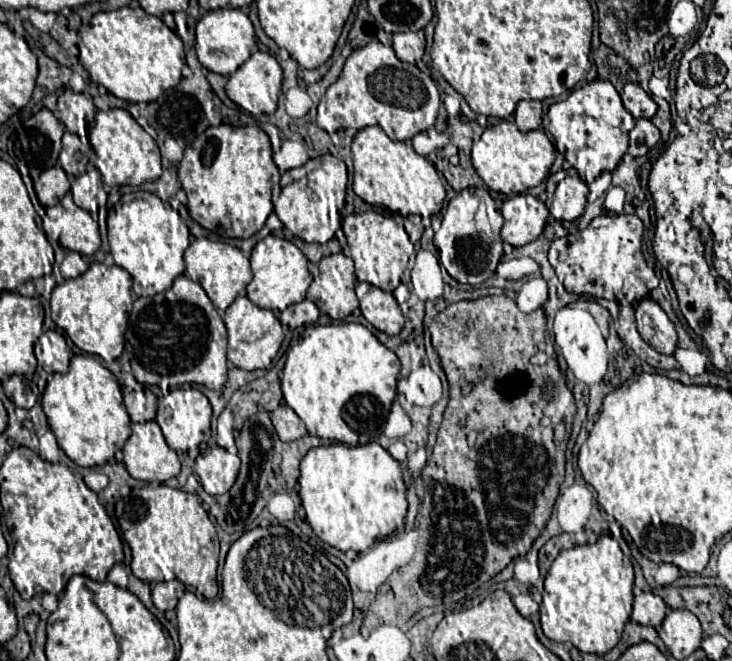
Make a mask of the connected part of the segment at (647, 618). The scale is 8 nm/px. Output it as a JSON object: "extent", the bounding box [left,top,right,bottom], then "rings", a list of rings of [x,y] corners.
{"extent":[632,592,668,628],"rings":[[[644,592],[634,598],[632,620],[636,620],[638,624],[658,628],[664,620],[666,612],[668,612],[668,606],[664,604],[664,600],[652,592]]]}

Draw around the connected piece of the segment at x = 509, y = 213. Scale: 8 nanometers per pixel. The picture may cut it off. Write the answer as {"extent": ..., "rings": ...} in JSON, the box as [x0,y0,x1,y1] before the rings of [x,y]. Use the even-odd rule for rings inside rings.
{"extent":[502,194,548,246],"rings":[[[516,194],[504,202],[502,216],[502,240],[512,246],[524,246],[542,234],[548,208],[532,194]]]}

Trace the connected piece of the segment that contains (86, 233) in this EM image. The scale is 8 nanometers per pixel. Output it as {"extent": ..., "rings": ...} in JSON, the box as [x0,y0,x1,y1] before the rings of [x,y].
{"extent":[16,159,100,256],"rings":[[[16,159],[16,164],[16,168],[20,172],[35,211],[40,217],[44,216],[42,218],[42,227],[47,238],[51,241],[52,239],[58,241],[59,244],[64,246],[64,248],[68,248],[68,250],[72,250],[72,252],[78,252],[78,254],[82,254],[82,256],[92,256],[92,254],[100,248],[98,222],[96,222],[96,220],[94,220],[86,210],[78,208],[78,206],[72,202],[72,196],[70,196],[70,194],[66,194],[66,196],[64,196],[64,198],[62,198],[62,200],[52,208],[50,206],[42,206],[42,204],[40,204],[40,200],[38,200],[38,196],[36,196],[34,184],[38,182],[40,174],[42,174],[42,172],[46,172],[46,170],[38,170],[37,168],[37,178],[33,180],[30,176],[30,168],[24,160]]]}

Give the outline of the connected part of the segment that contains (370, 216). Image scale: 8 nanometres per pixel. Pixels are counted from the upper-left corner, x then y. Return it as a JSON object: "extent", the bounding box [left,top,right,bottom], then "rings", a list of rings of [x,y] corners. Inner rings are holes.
{"extent":[342,212,414,292],"rings":[[[360,212],[346,216],[342,222],[342,230],[356,264],[358,282],[368,282],[386,292],[392,292],[398,284],[406,282],[408,261],[410,254],[414,252],[414,246],[402,226],[378,212]]]}

